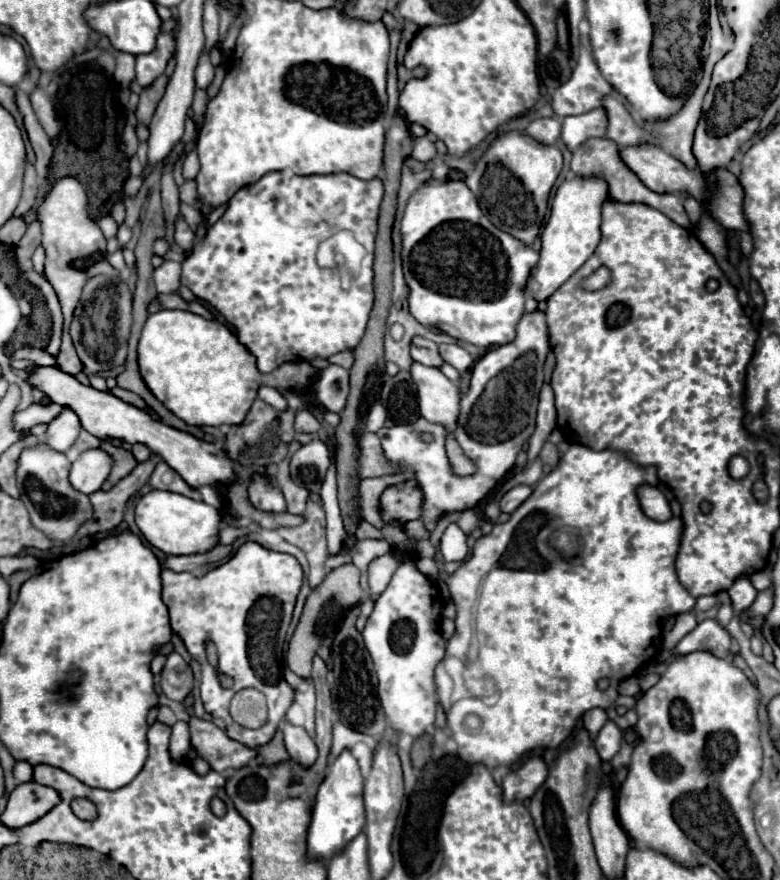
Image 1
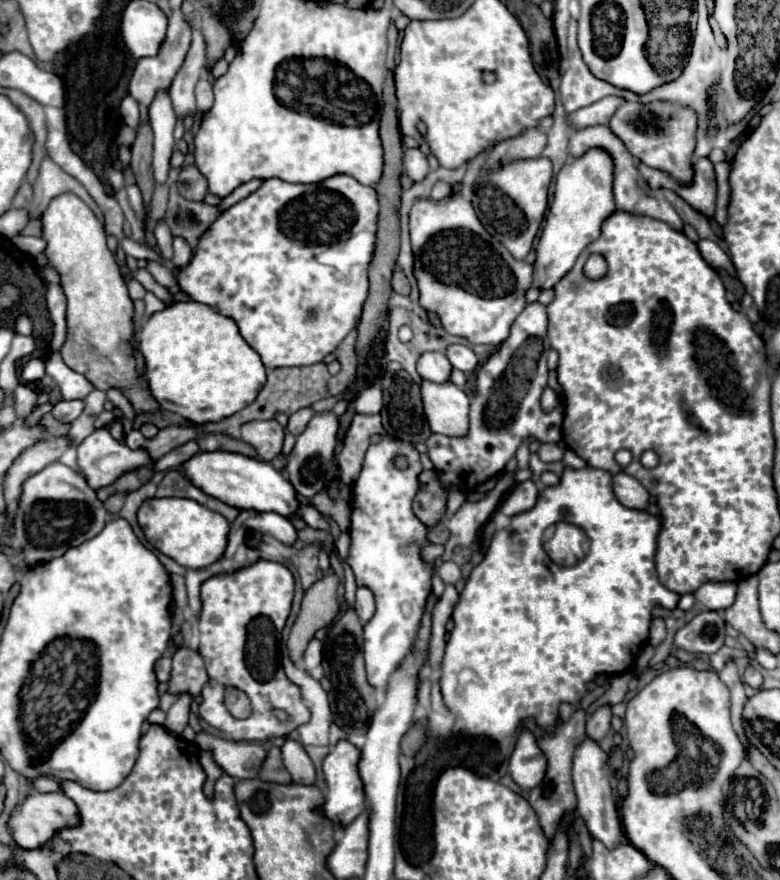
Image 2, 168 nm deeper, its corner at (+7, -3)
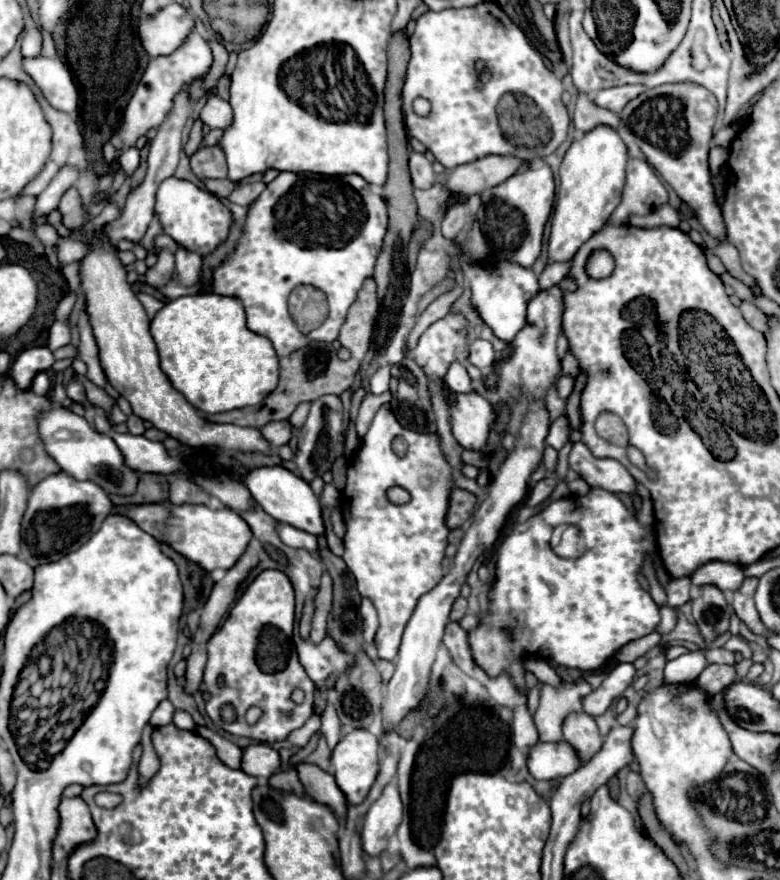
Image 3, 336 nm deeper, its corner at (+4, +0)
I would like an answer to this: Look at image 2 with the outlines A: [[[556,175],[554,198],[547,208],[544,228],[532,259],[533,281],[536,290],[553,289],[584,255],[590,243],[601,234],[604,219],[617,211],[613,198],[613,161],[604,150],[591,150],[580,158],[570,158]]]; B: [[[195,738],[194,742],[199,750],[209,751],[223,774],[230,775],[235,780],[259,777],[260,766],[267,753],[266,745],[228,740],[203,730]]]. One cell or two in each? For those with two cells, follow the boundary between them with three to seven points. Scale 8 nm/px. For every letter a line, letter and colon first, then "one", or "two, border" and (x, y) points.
A: one
B: one

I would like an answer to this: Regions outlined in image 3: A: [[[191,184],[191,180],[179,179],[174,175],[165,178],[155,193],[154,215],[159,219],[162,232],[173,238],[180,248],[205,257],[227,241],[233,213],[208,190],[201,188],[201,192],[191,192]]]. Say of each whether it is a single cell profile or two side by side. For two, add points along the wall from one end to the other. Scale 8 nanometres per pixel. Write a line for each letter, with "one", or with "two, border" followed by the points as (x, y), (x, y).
A: one

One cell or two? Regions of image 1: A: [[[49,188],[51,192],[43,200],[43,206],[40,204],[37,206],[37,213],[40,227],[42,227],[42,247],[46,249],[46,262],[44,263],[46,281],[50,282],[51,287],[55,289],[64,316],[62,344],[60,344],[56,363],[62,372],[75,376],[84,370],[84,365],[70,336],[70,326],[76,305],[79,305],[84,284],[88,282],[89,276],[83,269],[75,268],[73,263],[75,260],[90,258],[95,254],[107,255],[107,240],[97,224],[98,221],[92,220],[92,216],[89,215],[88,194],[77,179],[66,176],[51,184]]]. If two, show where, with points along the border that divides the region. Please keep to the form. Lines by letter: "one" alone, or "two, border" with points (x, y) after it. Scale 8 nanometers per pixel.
A: one

